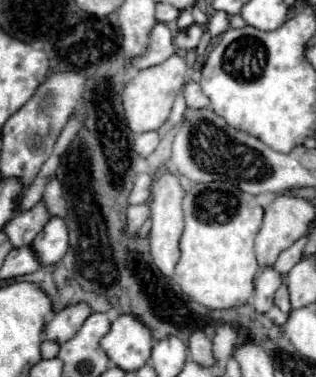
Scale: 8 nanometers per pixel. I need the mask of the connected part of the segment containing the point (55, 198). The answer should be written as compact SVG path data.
M55 175L47 181L41 201L47 205L47 211L49 211L51 217L61 217L61 219L67 217L67 207L65 207L65 199L63 199L63 187L61 187L61 183L59 183L59 179Z

